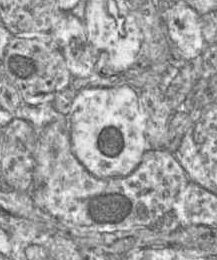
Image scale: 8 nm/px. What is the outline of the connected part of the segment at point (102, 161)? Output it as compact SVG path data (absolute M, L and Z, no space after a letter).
M131 85L79 90L67 119L72 152L93 176L126 177L141 162L145 152L146 121L141 96L133 91Z

